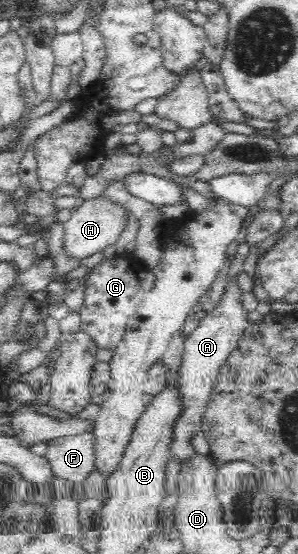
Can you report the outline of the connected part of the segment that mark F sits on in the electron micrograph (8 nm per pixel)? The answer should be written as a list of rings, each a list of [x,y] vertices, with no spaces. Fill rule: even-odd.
[[[92,433],[59,437],[49,442],[44,457],[57,479],[68,483],[68,496],[85,499],[85,481],[96,469],[95,439]]]

